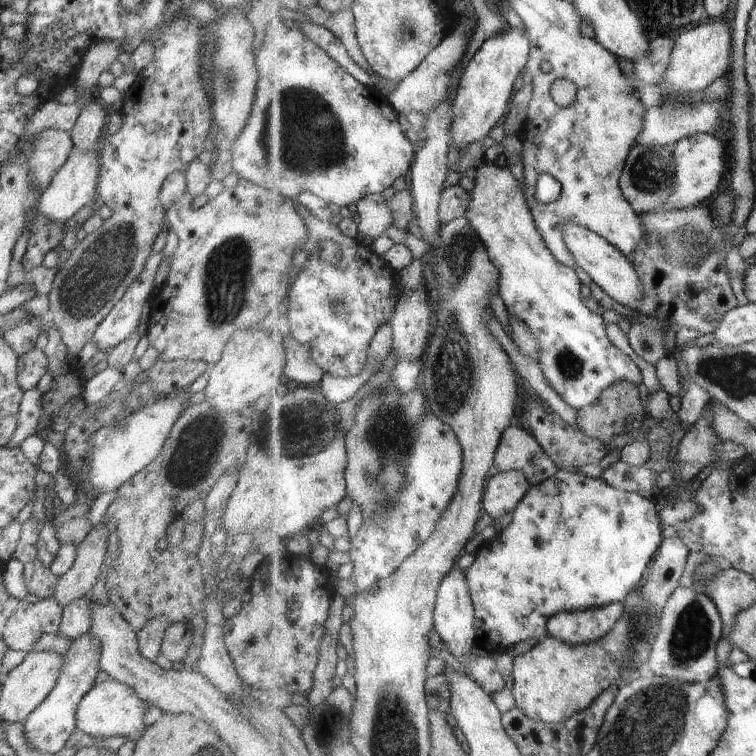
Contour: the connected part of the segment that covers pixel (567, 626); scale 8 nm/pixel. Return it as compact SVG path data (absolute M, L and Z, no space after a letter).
M623 603L588 611L560 614L549 622L549 635L573 646L592 645L608 638L625 616Z

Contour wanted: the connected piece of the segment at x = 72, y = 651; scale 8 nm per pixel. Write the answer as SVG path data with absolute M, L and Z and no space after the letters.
M86 634L73 641L62 658L59 678L48 697L28 716L23 725L25 742L32 751L55 755L66 746L70 736L77 729L77 707L80 700L95 686L99 674L99 641Z

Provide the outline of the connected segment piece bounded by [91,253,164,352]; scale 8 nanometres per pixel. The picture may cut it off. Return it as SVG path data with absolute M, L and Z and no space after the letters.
M162 253L151 254L144 266L144 271L139 278L129 287L129 290L122 296L122 299L116 304L116 307L102 320L102 323L96 328L91 342L96 344L98 351L111 351L120 343L130 338L132 334L137 333L142 315L142 309L147 301L150 301L150 294L155 288L155 275L164 256Z

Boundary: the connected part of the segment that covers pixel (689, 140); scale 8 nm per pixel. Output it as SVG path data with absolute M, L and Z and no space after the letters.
M694 134L680 140L680 143L673 147L673 154L677 172L674 193L667 201L669 208L681 210L702 206L702 202L712 198L714 192L718 192L718 188L722 186L724 172L731 170L731 166L725 160L724 144L712 134Z

